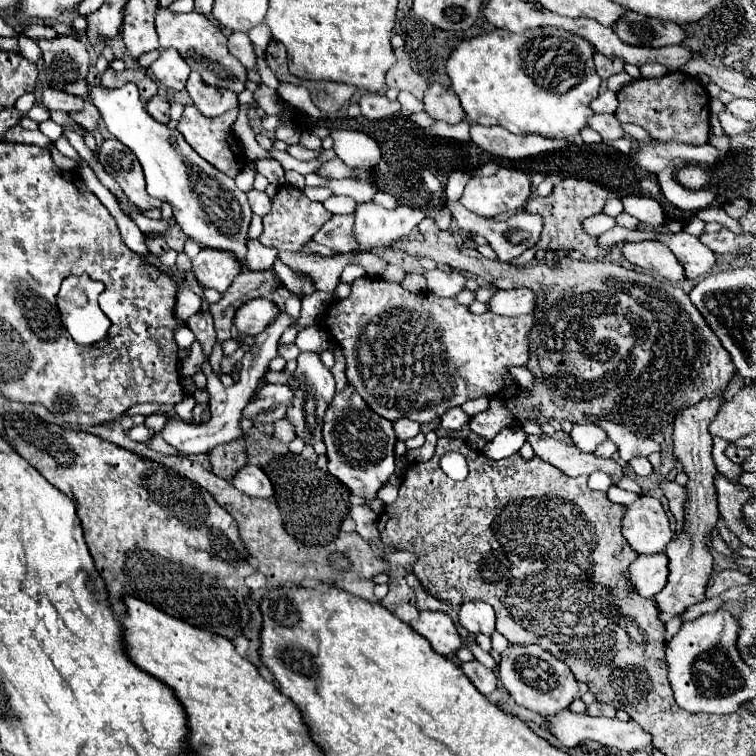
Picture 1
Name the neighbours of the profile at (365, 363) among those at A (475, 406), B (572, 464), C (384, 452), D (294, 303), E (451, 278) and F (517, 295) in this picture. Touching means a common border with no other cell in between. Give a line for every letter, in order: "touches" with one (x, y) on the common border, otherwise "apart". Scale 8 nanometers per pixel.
A: touches (473, 398)
B: apart
C: touches (367, 404)
D: apart
E: touches (438, 295)
F: touches (508, 316)

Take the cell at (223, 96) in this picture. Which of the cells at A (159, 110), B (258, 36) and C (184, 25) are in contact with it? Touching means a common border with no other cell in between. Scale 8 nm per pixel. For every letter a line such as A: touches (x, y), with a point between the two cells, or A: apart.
A: apart
B: apart
C: touches (212, 85)

